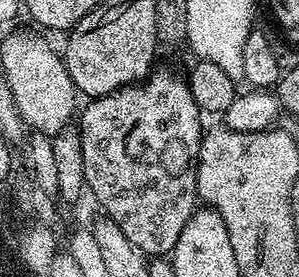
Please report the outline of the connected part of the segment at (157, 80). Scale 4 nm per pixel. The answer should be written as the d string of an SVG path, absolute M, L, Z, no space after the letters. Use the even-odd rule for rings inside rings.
M158 67L145 79L85 104L80 109L82 125L77 126L84 157L85 188L98 200L102 208L99 210L111 217L139 253L150 259L173 254L184 223L196 212L194 201L199 200L196 162L204 136L204 114L192 95L189 80Z

